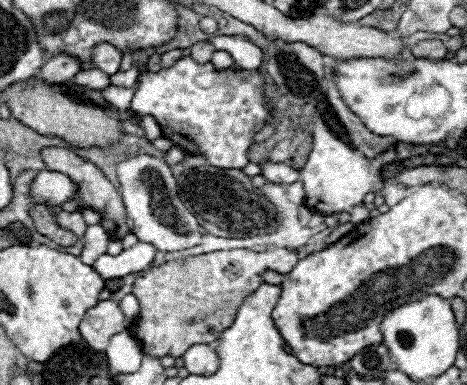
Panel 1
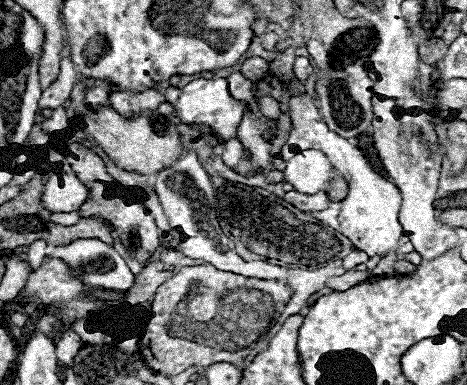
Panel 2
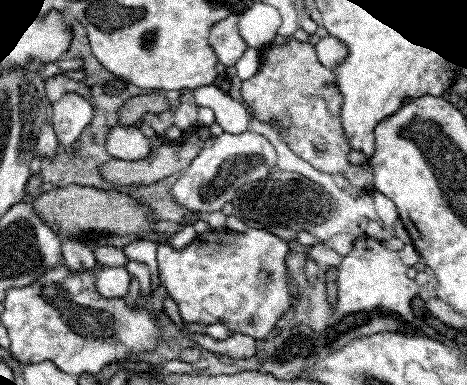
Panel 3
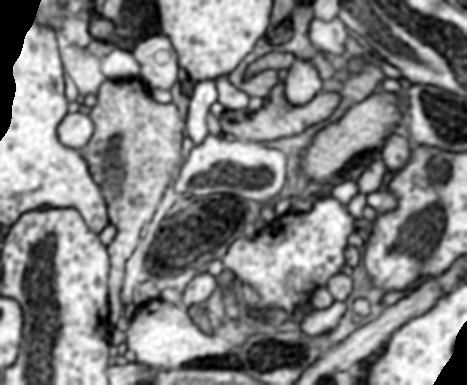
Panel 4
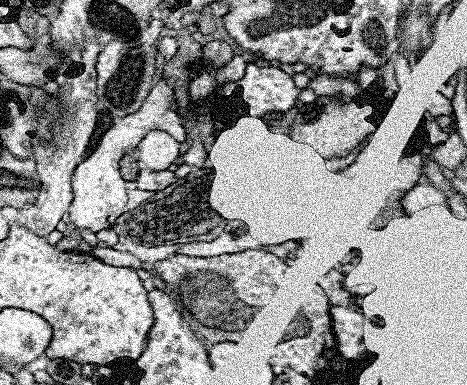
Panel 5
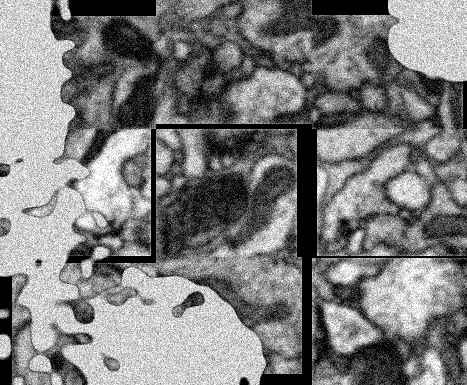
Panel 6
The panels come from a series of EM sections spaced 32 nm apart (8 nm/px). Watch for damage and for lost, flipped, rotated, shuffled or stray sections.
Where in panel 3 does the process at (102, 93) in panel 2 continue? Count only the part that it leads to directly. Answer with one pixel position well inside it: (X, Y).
(79, 256)

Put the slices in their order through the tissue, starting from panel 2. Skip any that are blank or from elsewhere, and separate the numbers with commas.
2, 5, 6, 4, 1, 3

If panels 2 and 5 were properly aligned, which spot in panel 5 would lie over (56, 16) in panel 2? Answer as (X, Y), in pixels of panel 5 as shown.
(416, 8)

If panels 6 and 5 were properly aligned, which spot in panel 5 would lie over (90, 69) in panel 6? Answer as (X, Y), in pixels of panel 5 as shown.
(72, 44)

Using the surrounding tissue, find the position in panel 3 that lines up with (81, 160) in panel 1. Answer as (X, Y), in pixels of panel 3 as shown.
(136, 179)

